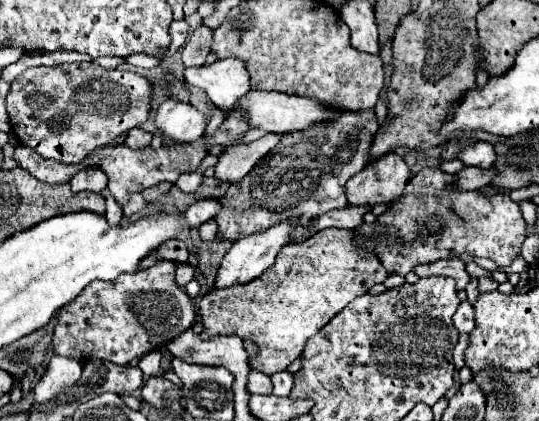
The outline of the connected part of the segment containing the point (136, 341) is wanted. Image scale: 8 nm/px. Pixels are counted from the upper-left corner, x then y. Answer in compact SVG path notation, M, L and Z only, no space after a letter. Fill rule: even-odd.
M160 260L152 268L122 274L110 282L98 280L88 284L82 290L82 296L60 312L52 340L56 354L76 358L80 364L92 360L128 364L180 336L194 324L196 312L192 298L176 286L174 272L176 262Z

